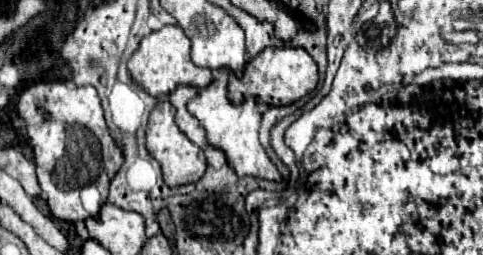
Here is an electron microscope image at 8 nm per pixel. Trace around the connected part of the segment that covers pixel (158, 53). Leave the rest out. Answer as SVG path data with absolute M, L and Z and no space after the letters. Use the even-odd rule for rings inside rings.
M164 26L142 38L138 50L128 60L128 70L136 84L140 84L150 96L170 94L176 86L204 88L212 82L212 72L208 68L198 68L190 60L190 40L180 26Z

